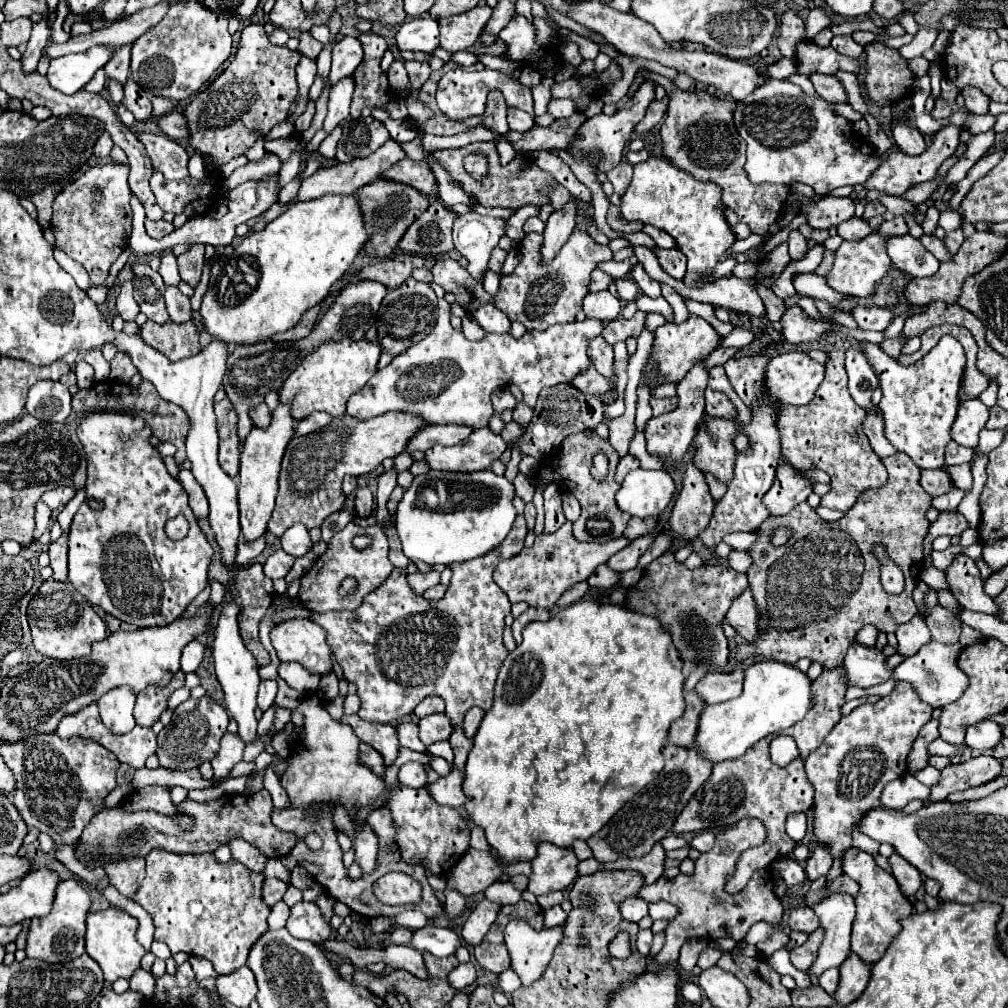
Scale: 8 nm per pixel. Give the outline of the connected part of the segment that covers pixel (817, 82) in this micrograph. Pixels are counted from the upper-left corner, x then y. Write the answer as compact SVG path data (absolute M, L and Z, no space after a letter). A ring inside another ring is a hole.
M811 73L809 81L813 83L815 91L829 103L837 103L837 101L847 101L845 97L845 89L843 85L835 79L835 77L825 77L819 73Z

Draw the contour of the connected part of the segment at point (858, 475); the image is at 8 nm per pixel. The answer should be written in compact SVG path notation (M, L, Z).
M831 351L825 367L825 381L811 403L803 407L783 407L783 411L779 411L777 427L781 435L781 455L795 469L825 471L831 477L831 489L821 497L821 507L847 513L863 491L885 485L888 474L881 459L871 451L869 439L863 433L863 419L867 411L863 411L863 407L859 407L849 395L845 351Z

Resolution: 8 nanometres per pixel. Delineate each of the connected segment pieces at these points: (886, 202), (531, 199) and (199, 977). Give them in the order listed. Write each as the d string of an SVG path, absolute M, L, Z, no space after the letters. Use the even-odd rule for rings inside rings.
M869 191L867 193L867 201L871 203L881 203L889 213L893 215L903 215L907 211L915 211L915 205L911 205L909 201L905 201L903 197L893 197L893 195L883 195L879 191Z
M487 141L487 143L471 143L471 145L461 147L461 149L435 151L433 155L441 161L441 167L445 167L445 169L451 173L451 177L465 187L467 195L473 197L473 201L477 201L477 203L483 205L483 207L519 209L519 207L523 207L523 205L545 205L547 199L545 199L543 195L539 195L539 189L545 187L545 185L549 185L549 183L555 183L555 179L553 179L549 173L541 171L541 169L533 163L531 157L527 157L527 159L513 159L507 167L501 167L501 165L499 165L497 149L495 149L495 145L489 143L489 141ZM471 153L479 153L479 155L483 155L483 157L487 159L489 173L487 173L481 181L473 179L473 177L465 171L465 167L463 167L463 159L465 159L467 155L471 155Z
M191 955L189 963L191 963L193 971L195 971L195 981L199 983L199 987L215 991L215 977L217 977L217 973L215 973L213 965L207 959L197 957L197 955Z

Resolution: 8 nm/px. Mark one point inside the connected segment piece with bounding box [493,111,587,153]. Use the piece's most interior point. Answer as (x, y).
(560, 134)

